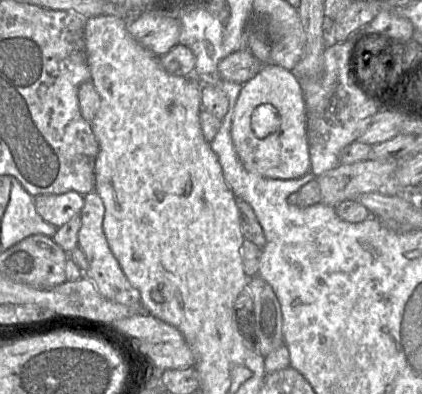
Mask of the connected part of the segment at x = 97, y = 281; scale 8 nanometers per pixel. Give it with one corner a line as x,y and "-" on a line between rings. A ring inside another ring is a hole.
93,190
85,195
84,206
80,212
81,226
78,232
78,246
84,252
88,262
88,268
84,272
84,276
89,278
96,285
98,291
105,298
127,306
141,306
139,291
131,285
110,250
103,231
104,215
104,204
98,193

